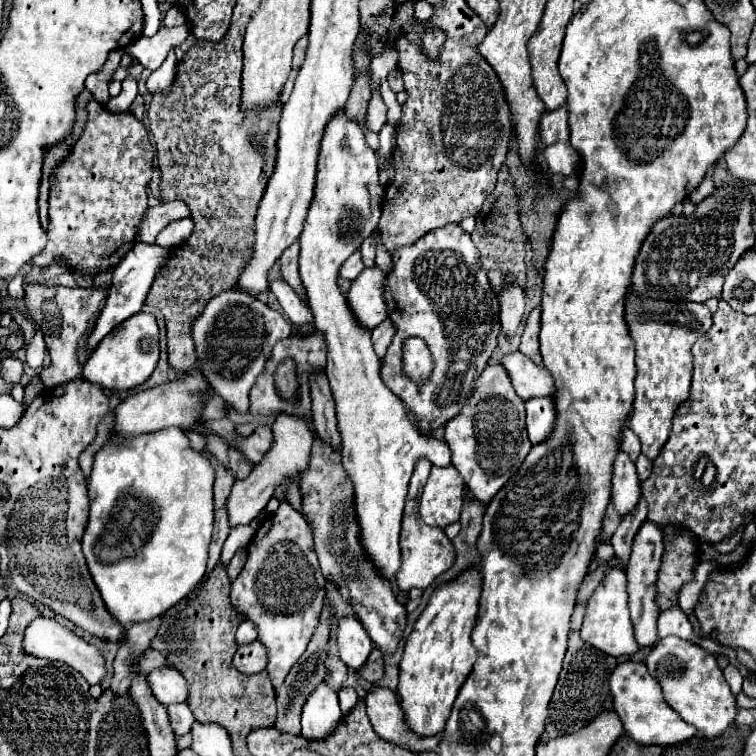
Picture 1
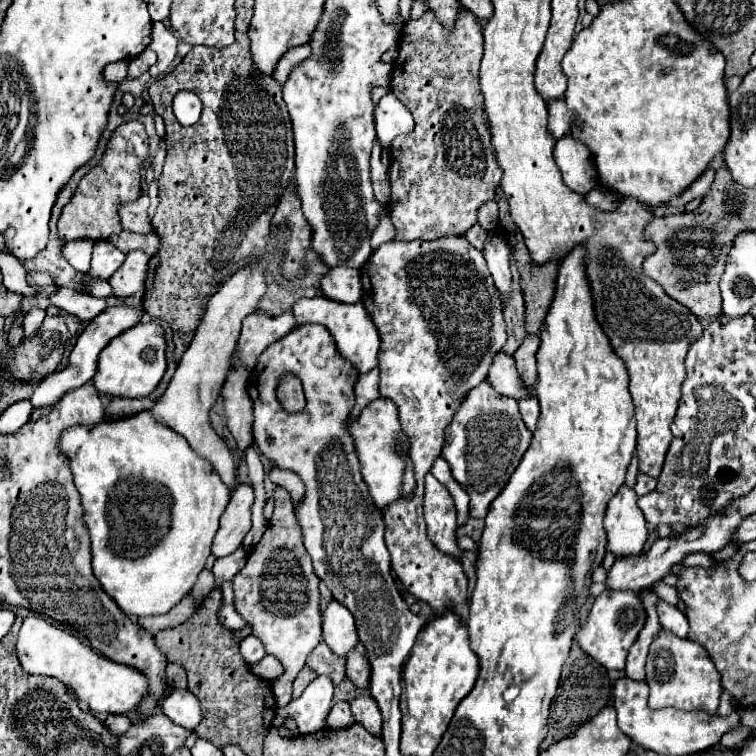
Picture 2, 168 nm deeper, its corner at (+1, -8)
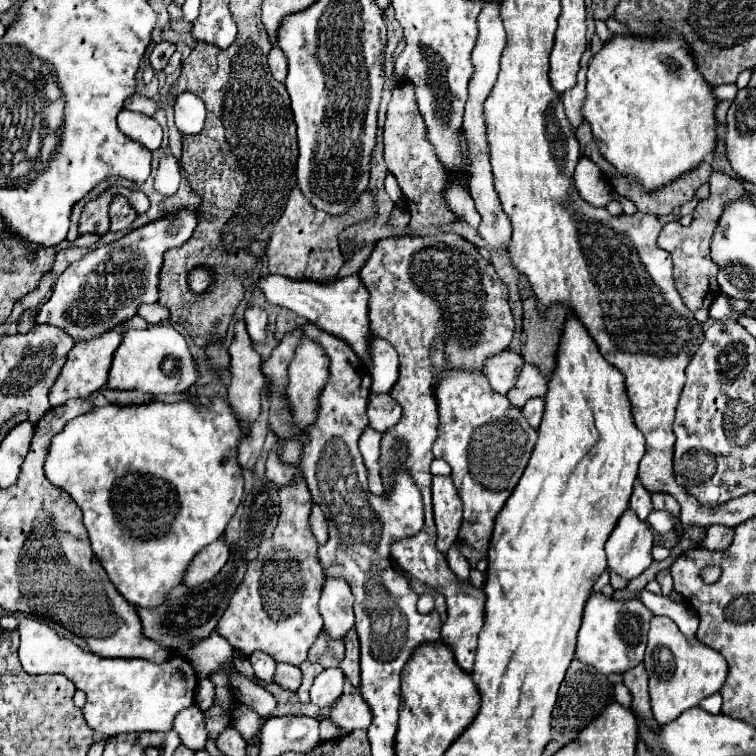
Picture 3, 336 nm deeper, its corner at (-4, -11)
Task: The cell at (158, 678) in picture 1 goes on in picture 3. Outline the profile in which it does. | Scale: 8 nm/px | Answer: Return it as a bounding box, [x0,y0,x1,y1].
[174,706,208,750]

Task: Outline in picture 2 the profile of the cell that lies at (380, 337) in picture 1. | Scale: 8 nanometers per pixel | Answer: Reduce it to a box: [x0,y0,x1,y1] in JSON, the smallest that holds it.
[351,367,379,415]

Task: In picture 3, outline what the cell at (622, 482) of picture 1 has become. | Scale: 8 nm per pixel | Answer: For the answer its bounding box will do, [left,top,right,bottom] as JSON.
[606,510,652,580]

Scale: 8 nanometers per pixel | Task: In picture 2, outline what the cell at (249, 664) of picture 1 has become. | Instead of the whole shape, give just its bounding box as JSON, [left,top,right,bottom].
[251,655,283,681]

